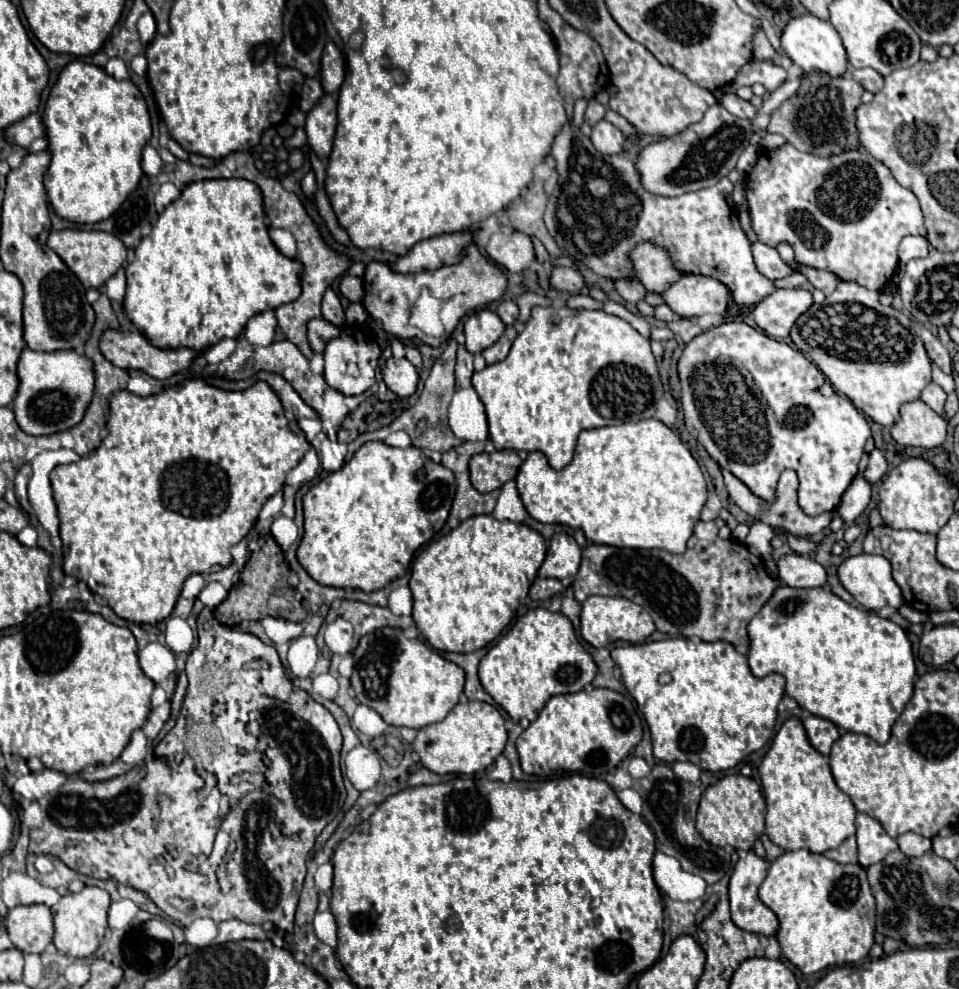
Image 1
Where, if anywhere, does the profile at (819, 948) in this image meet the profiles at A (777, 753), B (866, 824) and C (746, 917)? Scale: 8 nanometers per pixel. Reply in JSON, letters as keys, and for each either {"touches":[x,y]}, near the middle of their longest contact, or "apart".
{"A":{"touches":[804,848]},"B":{"touches":[862,865]},"C":{"touches":[765,904]}}

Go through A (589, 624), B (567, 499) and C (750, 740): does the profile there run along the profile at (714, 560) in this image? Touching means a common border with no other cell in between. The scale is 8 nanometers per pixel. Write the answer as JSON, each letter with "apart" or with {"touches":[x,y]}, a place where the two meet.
{"A":{"touches":[630,600]},"B":{"touches":[648,548]},"C":{"touches":[703,640]}}

